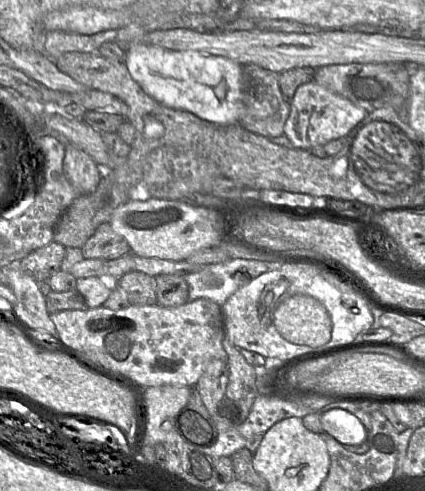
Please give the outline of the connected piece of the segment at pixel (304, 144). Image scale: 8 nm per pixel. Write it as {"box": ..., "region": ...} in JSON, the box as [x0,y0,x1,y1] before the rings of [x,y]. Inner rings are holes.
{"box":[284,81,367,150],"region":[[[311,81],[296,89],[289,103],[289,116],[285,122],[284,134],[294,148],[310,150],[331,140],[345,137],[367,114],[366,110],[354,105],[348,99]]]}

